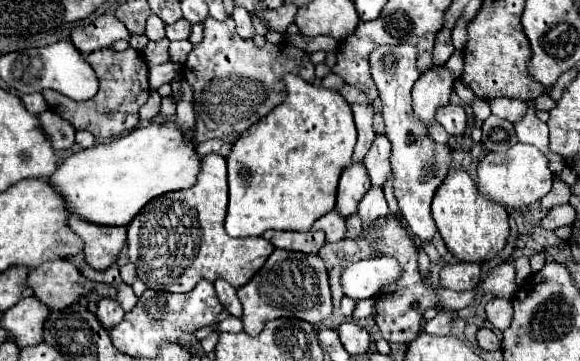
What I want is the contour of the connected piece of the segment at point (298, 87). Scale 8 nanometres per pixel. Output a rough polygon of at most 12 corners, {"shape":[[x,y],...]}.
{"shape":[[286,73],[286,103],[228,157],[226,233],[310,231],[356,127],[338,91]]}

